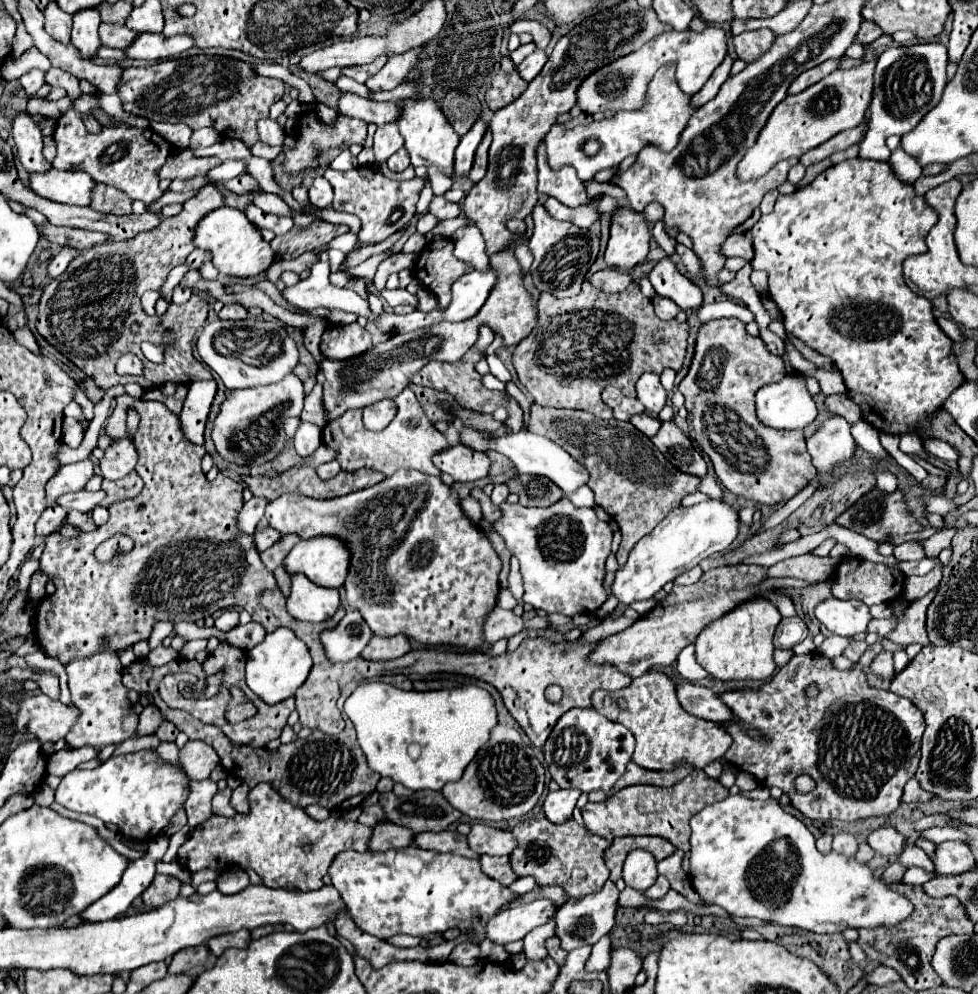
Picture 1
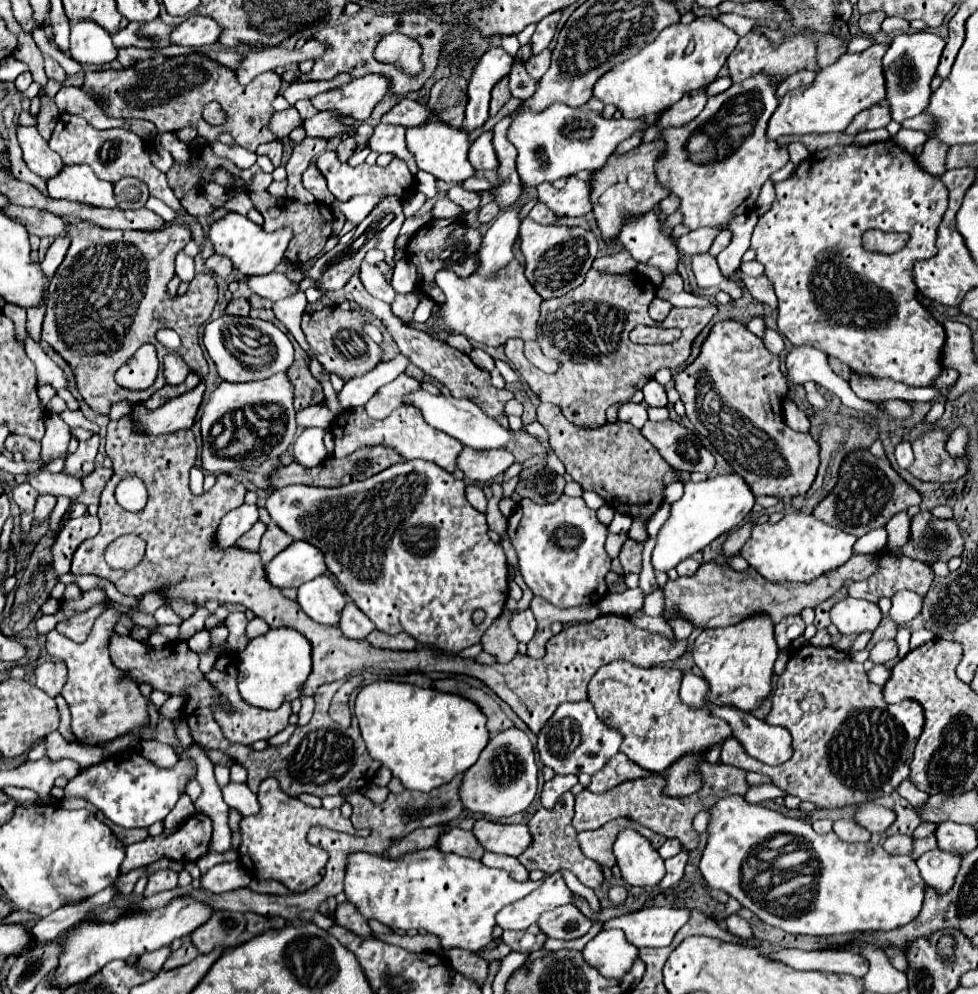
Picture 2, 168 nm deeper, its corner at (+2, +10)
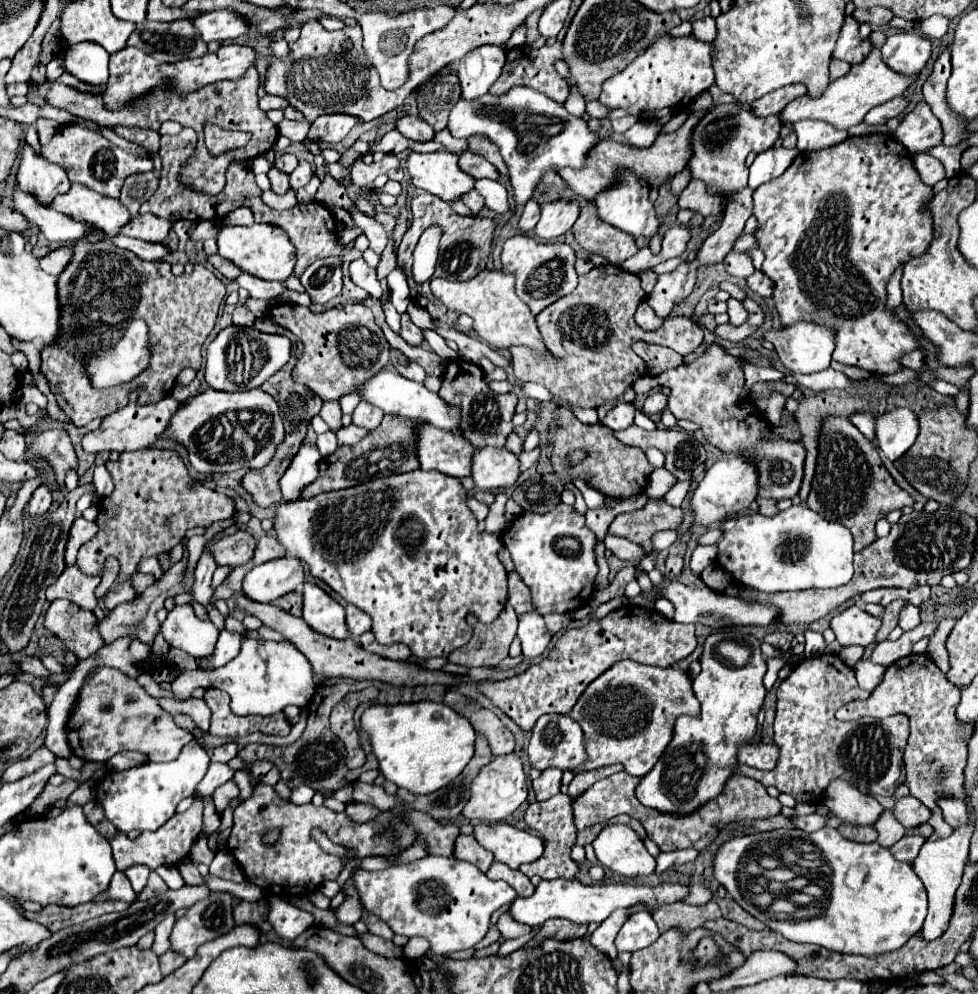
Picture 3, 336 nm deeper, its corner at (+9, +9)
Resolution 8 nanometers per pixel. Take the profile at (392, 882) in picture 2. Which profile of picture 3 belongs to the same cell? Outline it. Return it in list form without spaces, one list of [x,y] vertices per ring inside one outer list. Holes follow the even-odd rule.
[[[428,855],[384,871],[354,869],[350,879],[362,905],[370,913],[386,921],[398,935],[426,937],[432,955],[472,949],[484,939],[492,913],[518,897],[508,883],[488,879],[486,873],[478,871],[474,865],[438,855]]]

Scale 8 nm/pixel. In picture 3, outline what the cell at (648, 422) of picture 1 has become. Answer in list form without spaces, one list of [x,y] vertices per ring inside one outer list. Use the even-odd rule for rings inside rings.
[[[618,403],[616,407],[612,407],[606,415],[606,419],[602,421],[606,427],[614,429],[614,431],[620,431],[620,429],[628,429],[632,423],[634,423],[634,405],[632,403]]]

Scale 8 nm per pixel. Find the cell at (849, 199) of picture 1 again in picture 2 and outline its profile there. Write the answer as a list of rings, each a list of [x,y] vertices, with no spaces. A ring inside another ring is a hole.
[[[885,140],[885,142],[889,142],[889,144],[877,142],[877,144],[867,144],[867,146],[857,146],[857,144],[831,146],[827,150],[815,152],[807,160],[803,160],[787,180],[775,184],[775,192],[777,192],[775,202],[773,202],[771,210],[759,218],[753,238],[751,238],[751,248],[757,252],[757,260],[765,266],[765,276],[775,286],[775,294],[779,298],[779,320],[777,320],[779,334],[783,334],[791,344],[817,346],[823,352],[827,352],[829,356],[835,356],[837,360],[849,364],[855,374],[869,374],[873,378],[891,378],[891,380],[903,382],[907,386],[929,386],[933,382],[933,378],[939,376],[939,372],[941,372],[941,348],[945,342],[945,330],[935,318],[931,318],[931,314],[915,298],[917,288],[913,282],[913,264],[917,260],[927,260],[937,254],[937,248],[935,248],[937,228],[939,228],[941,218],[947,208],[947,188],[941,184],[939,178],[921,170],[913,154],[905,152],[899,144],[893,144],[893,140]],[[871,228],[877,228],[883,232],[909,234],[909,242],[903,246],[903,250],[899,250],[895,254],[867,252],[861,244],[861,236],[863,236],[863,232],[867,232]]]

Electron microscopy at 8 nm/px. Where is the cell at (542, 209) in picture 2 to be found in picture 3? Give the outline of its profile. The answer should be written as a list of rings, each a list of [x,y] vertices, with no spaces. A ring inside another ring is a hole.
[[[530,201],[530,203],[526,203],[518,225],[520,225],[522,231],[532,231],[536,221],[538,221],[538,205],[536,205],[536,201]]]

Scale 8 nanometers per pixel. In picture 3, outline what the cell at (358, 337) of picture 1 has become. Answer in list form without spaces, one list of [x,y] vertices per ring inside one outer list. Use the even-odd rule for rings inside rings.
[[[276,303],[270,309],[270,317],[274,323],[290,329],[304,343],[304,353],[298,359],[292,377],[322,399],[340,399],[374,377],[390,361],[390,345],[384,339],[382,329],[374,323],[372,311],[362,303],[348,303],[324,313],[312,313],[302,305]]]

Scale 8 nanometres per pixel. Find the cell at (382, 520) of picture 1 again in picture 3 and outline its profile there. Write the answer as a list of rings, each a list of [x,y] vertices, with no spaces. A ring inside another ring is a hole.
[[[408,471],[408,473],[396,473],[390,477],[380,477],[356,487],[348,487],[344,491],[330,491],[330,493],[320,493],[310,499],[296,499],[296,501],[282,501],[276,507],[274,515],[274,531],[278,541],[286,547],[288,555],[300,557],[310,573],[322,581],[326,581],[346,603],[356,605],[364,613],[372,617],[372,633],[376,635],[376,641],[382,645],[392,645],[392,643],[406,643],[412,649],[412,655],[418,659],[430,659],[430,657],[448,657],[454,649],[466,645],[472,637],[472,627],[466,623],[466,615],[474,613],[478,621],[490,623],[498,617],[498,613],[506,605],[508,589],[506,589],[506,569],[498,559],[498,549],[502,547],[500,535],[492,533],[478,533],[476,529],[476,517],[470,513],[466,507],[466,489],[462,487],[460,479],[454,479],[450,475],[438,473],[438,471]]]

